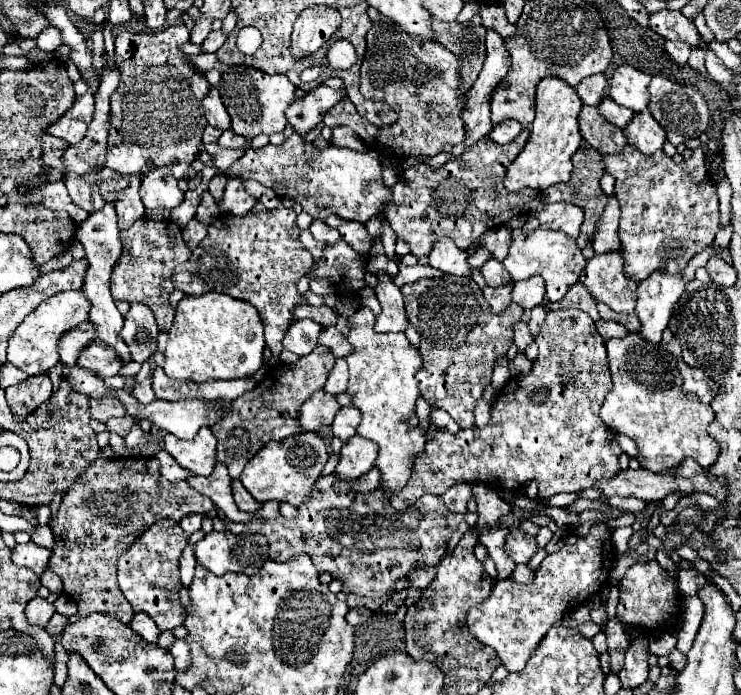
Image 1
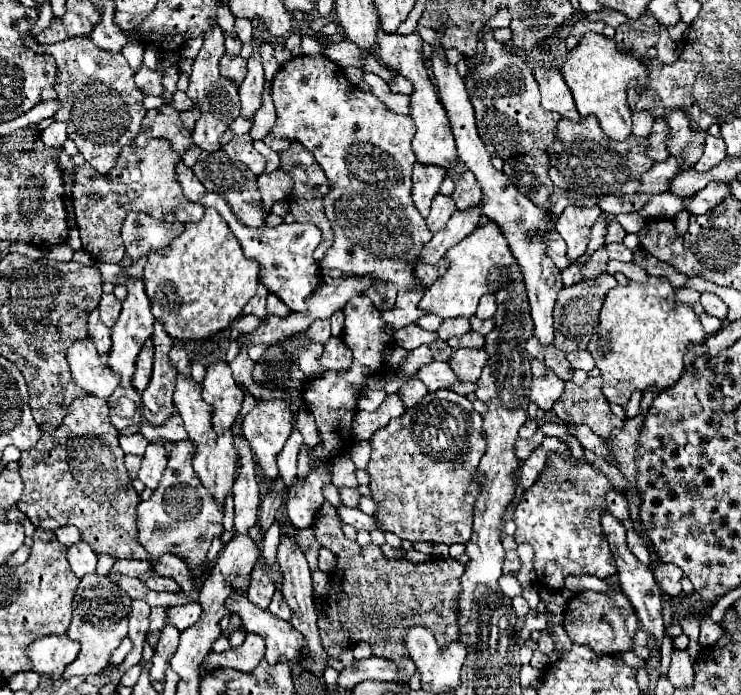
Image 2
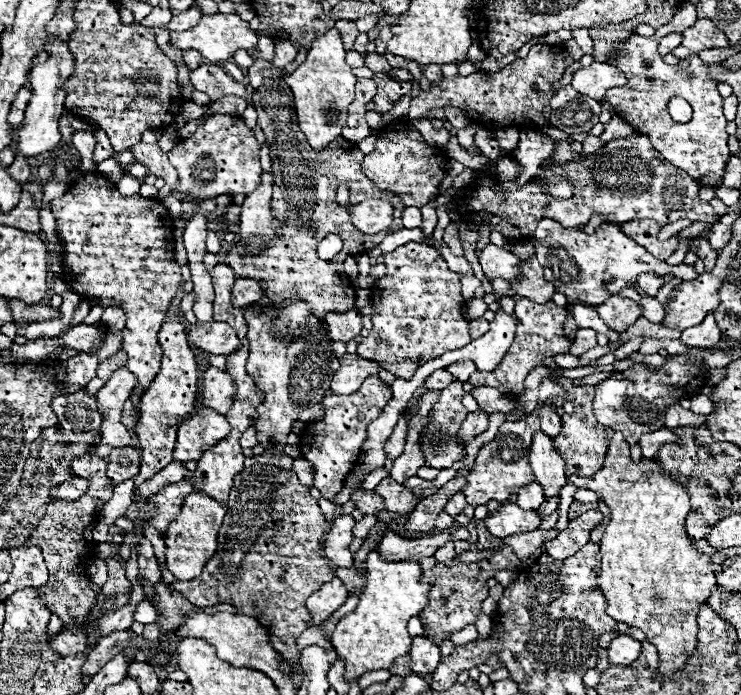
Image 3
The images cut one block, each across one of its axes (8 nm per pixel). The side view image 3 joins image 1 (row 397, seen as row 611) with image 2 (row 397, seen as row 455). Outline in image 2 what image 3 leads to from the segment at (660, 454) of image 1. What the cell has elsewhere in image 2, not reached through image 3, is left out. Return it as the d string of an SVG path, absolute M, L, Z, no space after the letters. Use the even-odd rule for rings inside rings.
M648 276L644 284L630 280L626 286L616 286L606 294L600 310L598 332L590 338L588 352L594 356L596 368L600 368L600 376L604 380L602 384L604 396L608 398L610 404L624 406L634 390L644 392L648 390L648 386L660 386L660 390L674 386L684 372L684 350L688 342L700 344L704 340L706 340L706 332L694 310L688 306L674 304L674 288L670 280L664 276L660 278Z

